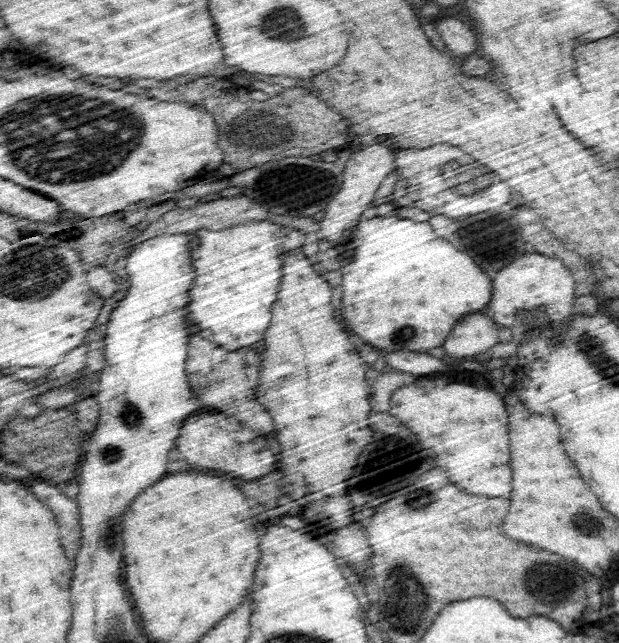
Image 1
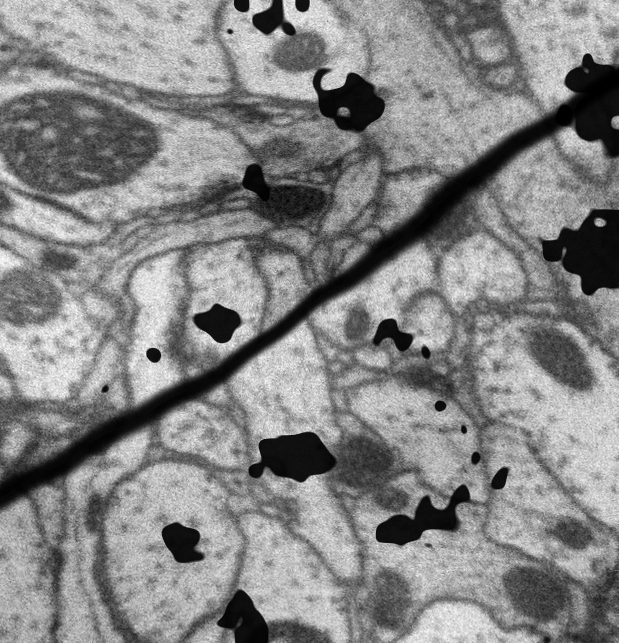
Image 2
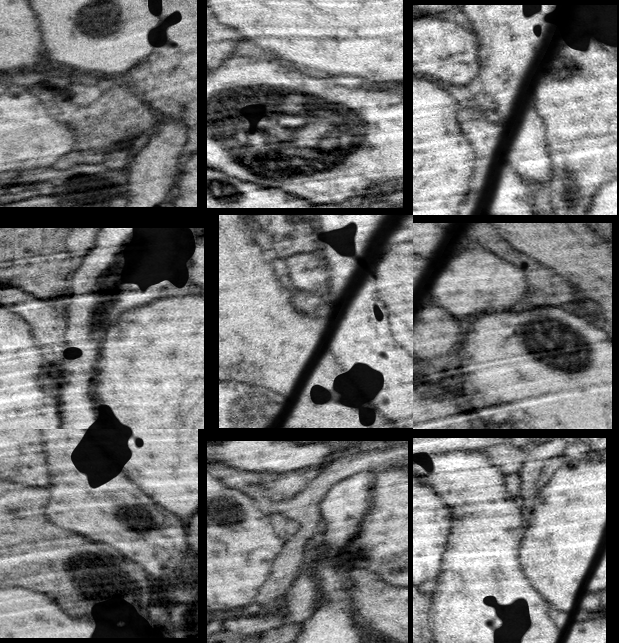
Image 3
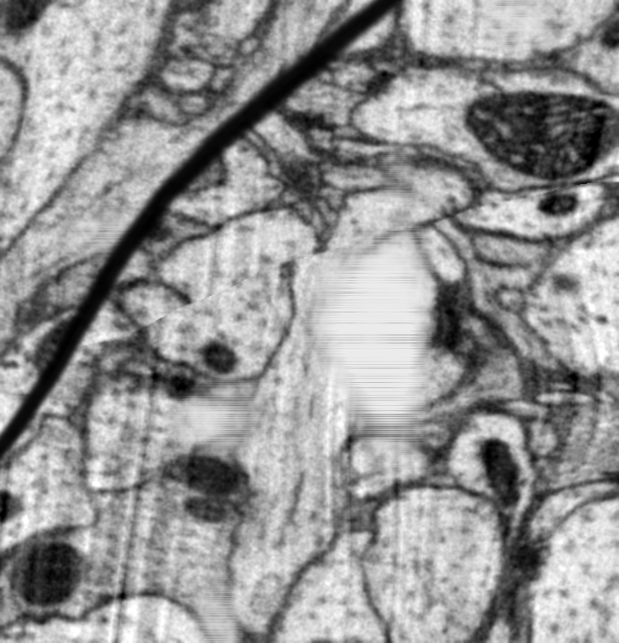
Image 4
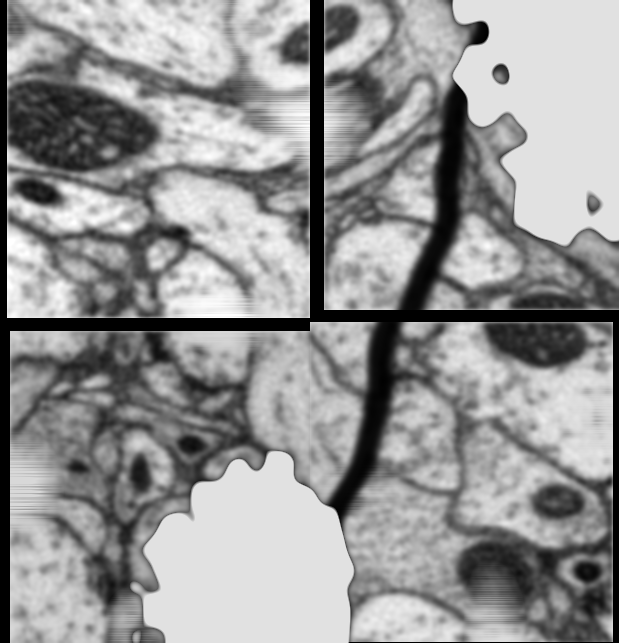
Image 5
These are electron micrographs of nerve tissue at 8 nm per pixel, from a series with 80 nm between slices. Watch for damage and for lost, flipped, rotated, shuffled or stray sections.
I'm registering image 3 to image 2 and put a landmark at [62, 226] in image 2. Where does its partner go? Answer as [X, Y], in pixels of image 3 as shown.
[266, 452]

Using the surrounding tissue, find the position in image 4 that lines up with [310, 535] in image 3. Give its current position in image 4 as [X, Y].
[487, 306]

